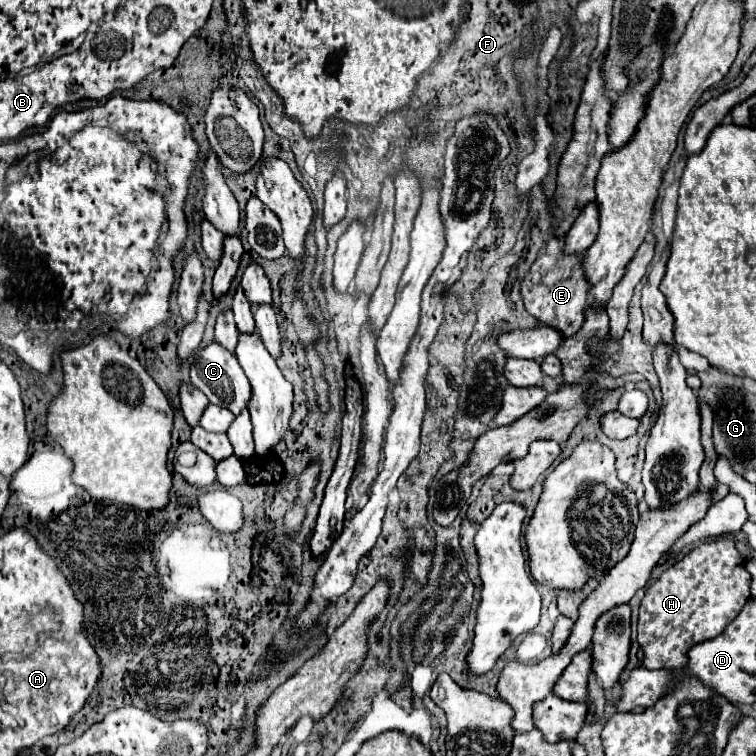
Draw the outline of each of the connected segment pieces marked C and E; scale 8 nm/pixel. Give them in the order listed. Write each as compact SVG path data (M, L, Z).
M210 343L208 347L196 351L196 355L192 359L192 367L190 367L190 381L210 399L210 403L228 407L234 415L240 415L244 409L248 409L248 401L252 397L252 387L248 383L244 371L240 371L236 357L228 351L224 351L224 347L220 347L218 343Z
M550 235L544 253L534 261L530 273L522 281L524 307L538 319L542 325L560 329L566 337L576 335L584 323L584 311L588 305L590 283L584 271L584 255L566 253L566 237Z

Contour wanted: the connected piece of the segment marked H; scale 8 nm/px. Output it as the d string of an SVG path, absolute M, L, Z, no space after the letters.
M720 539L714 543L700 543L688 551L680 561L668 567L658 581L654 581L642 599L639 608L638 643L644 653L644 667L659 670L671 669L674 675L680 675L686 667L686 653L692 645L720 635L728 623L736 619L740 609L750 597L752 575L746 571L746 557L736 549L736 543L730 539Z

